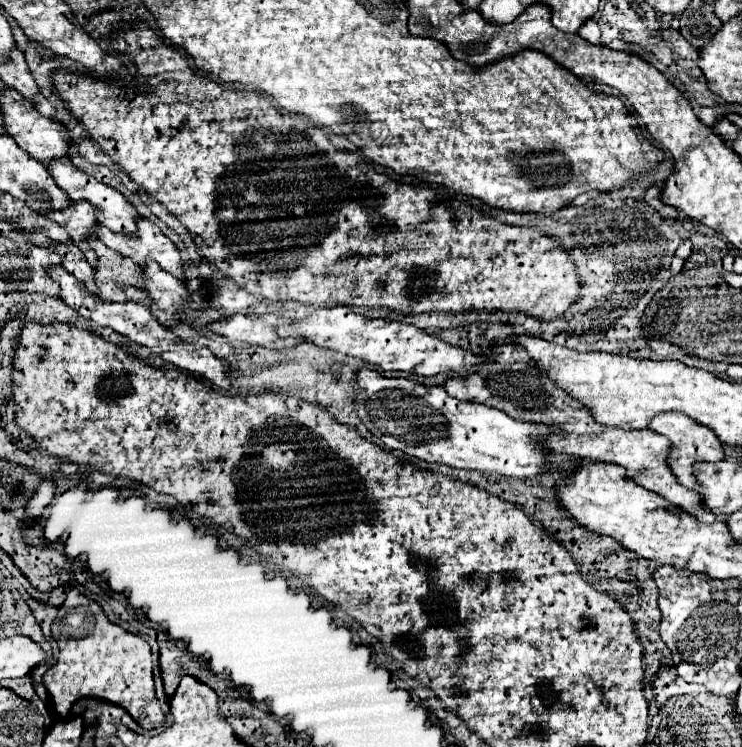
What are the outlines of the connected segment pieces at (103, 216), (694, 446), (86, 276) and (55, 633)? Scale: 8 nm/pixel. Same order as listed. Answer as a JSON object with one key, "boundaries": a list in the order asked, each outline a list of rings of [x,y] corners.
{"boundaries":[[[[52,161],[52,163],[48,165],[48,169],[50,169],[50,175],[54,177],[54,181],[58,183],[58,187],[62,187],[62,189],[68,193],[68,197],[70,197],[72,201],[82,201],[82,199],[86,199],[86,201],[90,201],[90,203],[96,207],[96,219],[98,219],[104,227],[112,229],[114,233],[124,233],[124,235],[134,235],[134,233],[136,233],[136,221],[140,221],[140,213],[134,209],[134,205],[128,203],[128,199],[126,199],[120,191],[116,191],[116,189],[112,189],[112,187],[108,187],[108,185],[96,181],[94,177],[82,173],[78,167],[74,167],[74,165],[68,163],[68,161],[66,161],[66,163],[62,163],[62,161]]],[[[662,413],[656,415],[650,423],[650,429],[666,435],[672,441],[672,451],[668,455],[668,465],[674,471],[674,475],[678,477],[678,481],[682,485],[686,485],[692,491],[700,491],[700,485],[692,473],[694,465],[700,461],[712,461],[712,459],[726,459],[724,453],[724,445],[722,441],[716,437],[716,433],[712,433],[712,429],[704,427],[704,425],[696,425],[696,421],[692,421],[690,417],[684,417],[682,413]]],[[[76,251],[70,253],[70,255],[66,257],[66,261],[64,261],[64,267],[66,267],[78,281],[82,281],[88,291],[98,293],[98,287],[96,287],[96,281],[94,281],[94,269],[90,267],[90,263],[88,263],[84,257],[80,259],[80,255],[76,255]]],[[[72,589],[64,601],[64,605],[60,605],[58,617],[52,623],[52,637],[58,641],[60,645],[60,657],[58,661],[44,673],[42,683],[48,689],[48,695],[54,703],[54,709],[60,717],[66,717],[72,703],[80,697],[96,697],[96,699],[104,699],[104,701],[112,701],[116,705],[122,705],[144,729],[162,729],[166,723],[166,715],[160,709],[160,701],[156,697],[156,689],[154,689],[154,675],[152,675],[152,651],[150,645],[134,635],[128,633],[126,629],[118,627],[116,623],[110,623],[108,617],[104,615],[102,607],[88,599],[86,595],[82,595],[80,591]]]]}

